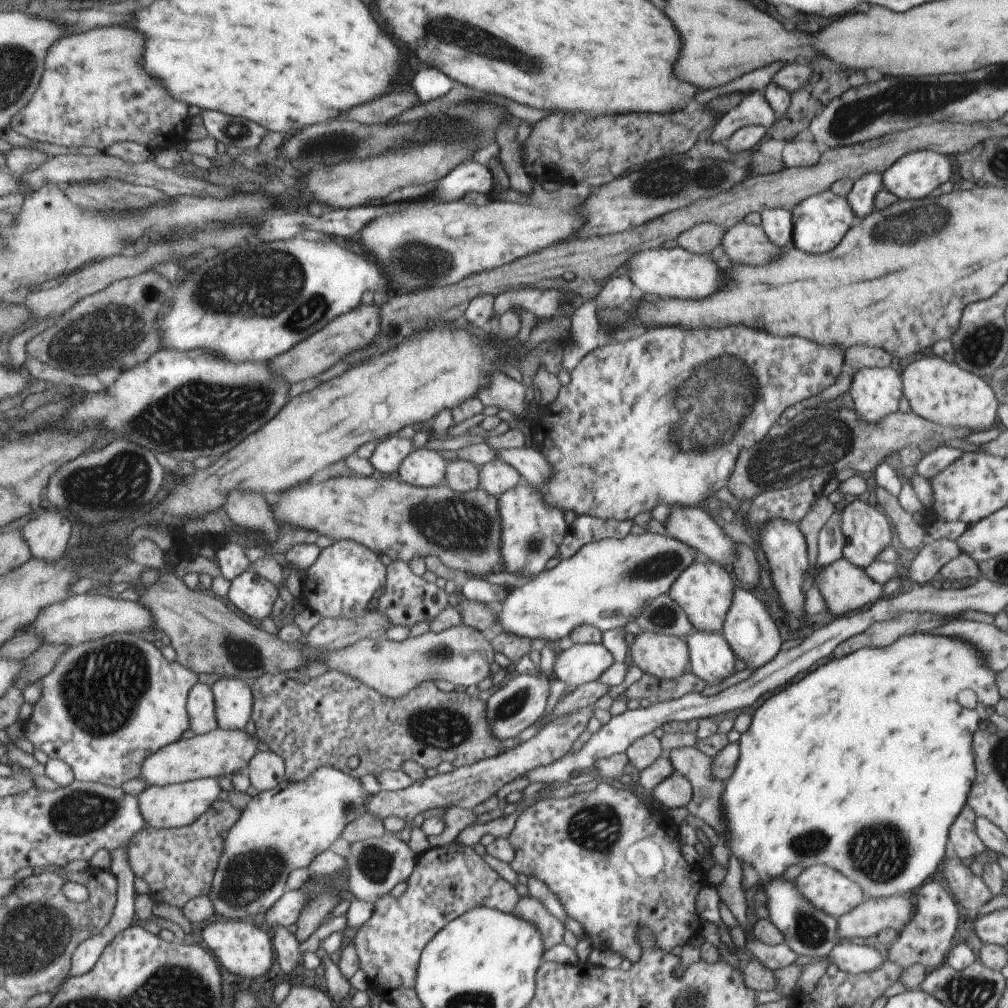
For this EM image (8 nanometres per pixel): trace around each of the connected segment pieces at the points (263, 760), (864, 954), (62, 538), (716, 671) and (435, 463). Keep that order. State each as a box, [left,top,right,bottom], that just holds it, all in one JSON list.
[[245,751,287,791],[826,942,885,975],[22,509,71,562],[684,631,736,684],[400,448,443,487]]

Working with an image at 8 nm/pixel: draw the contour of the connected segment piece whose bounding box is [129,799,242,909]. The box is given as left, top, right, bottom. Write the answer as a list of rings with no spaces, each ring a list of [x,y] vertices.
[[[217,800],[203,816],[200,816],[193,824],[183,828],[169,828],[169,830],[157,830],[157,828],[145,827],[136,836],[131,838],[129,847],[129,864],[137,877],[143,877],[151,888],[151,897],[161,904],[169,904],[169,908],[185,908],[190,900],[195,897],[208,895],[213,888],[213,881],[224,855],[225,840],[227,835],[236,826],[241,818],[240,812],[231,802]]]

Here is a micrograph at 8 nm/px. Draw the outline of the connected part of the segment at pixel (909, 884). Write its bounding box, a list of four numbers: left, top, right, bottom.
[721,630,999,899]

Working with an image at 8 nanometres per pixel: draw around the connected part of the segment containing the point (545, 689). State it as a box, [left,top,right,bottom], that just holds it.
[485,670,551,740]

